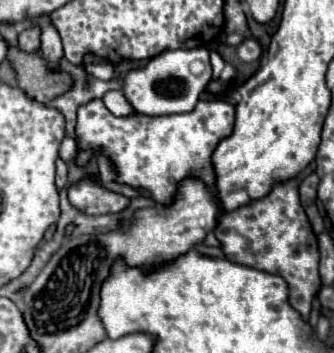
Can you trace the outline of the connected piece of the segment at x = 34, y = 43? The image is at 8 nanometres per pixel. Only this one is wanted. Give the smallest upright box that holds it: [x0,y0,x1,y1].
[18,23,42,53]

